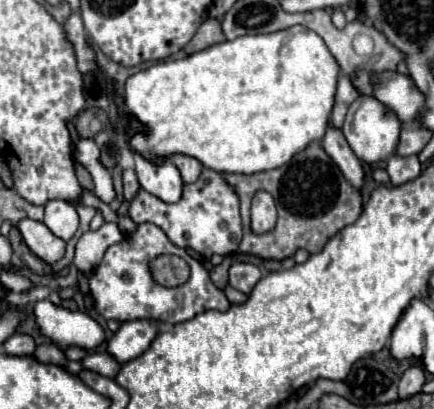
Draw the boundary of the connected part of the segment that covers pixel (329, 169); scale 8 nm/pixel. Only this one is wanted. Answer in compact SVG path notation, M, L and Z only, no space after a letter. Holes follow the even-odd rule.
M316 141L310 143L304 151L294 155L288 163L284 163L278 169L262 171L254 175L226 173L222 177L236 191L240 199L242 233L244 233L240 241L240 251L262 259L282 261L286 257L292 257L296 249L306 249L310 253L316 253L334 233L354 223L362 211L360 191L342 175L338 165L326 155L326 151ZM256 191L270 193L278 209L276 227L260 235L250 229L250 203Z

